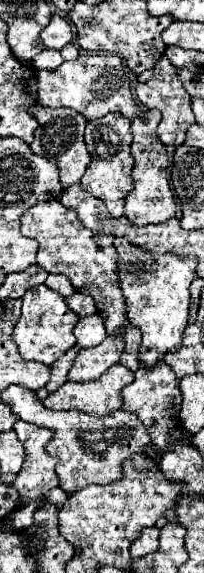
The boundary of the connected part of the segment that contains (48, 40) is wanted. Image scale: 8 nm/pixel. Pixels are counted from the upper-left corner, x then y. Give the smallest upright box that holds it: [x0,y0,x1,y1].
[41,16,73,50]

